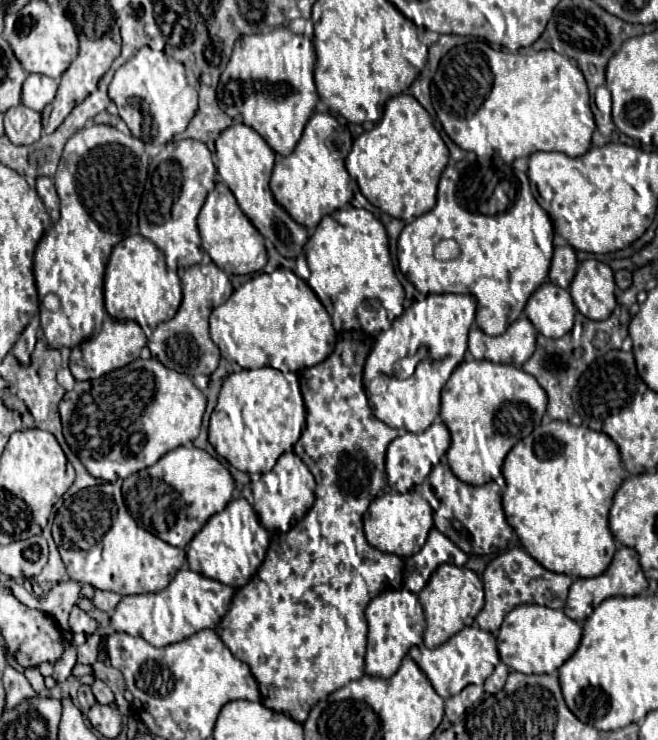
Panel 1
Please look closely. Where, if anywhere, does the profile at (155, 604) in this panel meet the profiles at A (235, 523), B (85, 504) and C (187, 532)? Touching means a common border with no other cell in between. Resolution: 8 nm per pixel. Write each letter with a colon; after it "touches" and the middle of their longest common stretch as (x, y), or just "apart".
A: touches (211, 577)
B: touches (155, 591)
C: apart

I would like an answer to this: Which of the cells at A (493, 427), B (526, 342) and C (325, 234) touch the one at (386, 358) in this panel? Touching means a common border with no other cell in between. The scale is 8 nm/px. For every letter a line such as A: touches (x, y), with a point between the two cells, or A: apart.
A: touches (444, 385)
B: touches (467, 340)
C: touches (391, 323)

